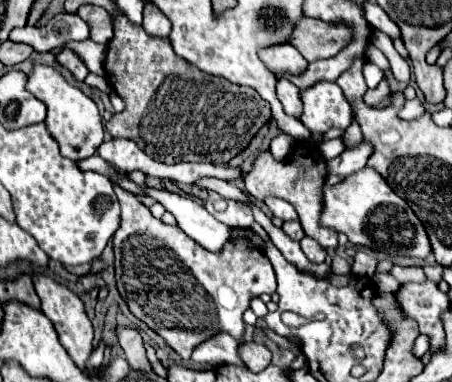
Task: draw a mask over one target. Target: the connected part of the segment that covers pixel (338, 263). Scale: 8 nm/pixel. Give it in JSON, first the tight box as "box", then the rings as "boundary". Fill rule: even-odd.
{"box":[325,248,350,274],"boundary":[[[325,248],[327,253],[332,257],[332,272],[334,274],[350,274],[350,262],[346,262],[344,258],[336,256],[335,250],[332,248]]]}

